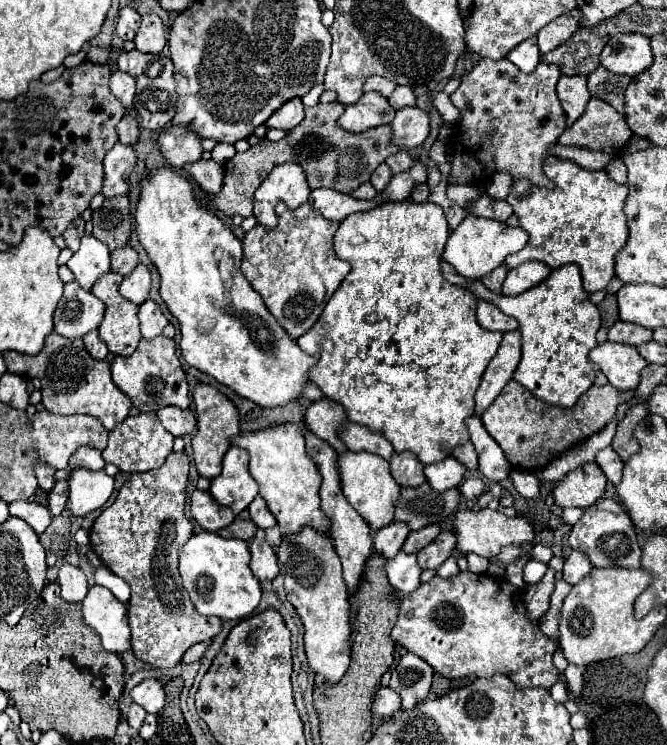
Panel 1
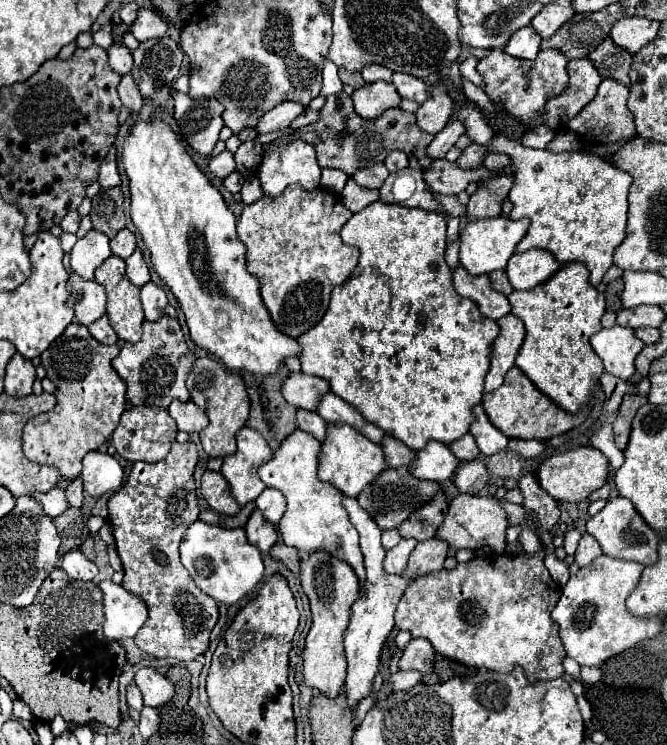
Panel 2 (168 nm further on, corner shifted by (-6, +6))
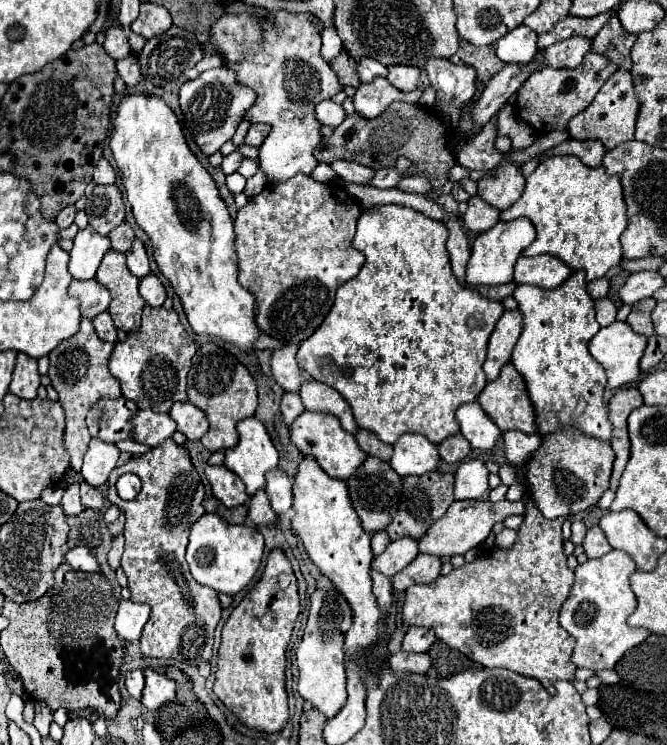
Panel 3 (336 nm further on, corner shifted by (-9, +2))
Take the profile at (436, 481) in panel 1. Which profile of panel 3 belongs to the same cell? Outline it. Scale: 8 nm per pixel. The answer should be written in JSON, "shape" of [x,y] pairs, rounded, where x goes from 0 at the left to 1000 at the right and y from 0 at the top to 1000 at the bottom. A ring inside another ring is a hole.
{"shape":[[[601,583],[589,596],[583,626],[598,639],[631,639],[655,631],[655,599],[631,583]]]}

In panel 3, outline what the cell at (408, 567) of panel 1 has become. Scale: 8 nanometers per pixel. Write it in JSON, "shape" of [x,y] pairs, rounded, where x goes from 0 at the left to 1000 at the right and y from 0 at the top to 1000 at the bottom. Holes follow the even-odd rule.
{"shape":[[[598,722],[583,728],[574,744],[559,749],[556,765],[571,768],[580,776],[589,776],[598,765],[604,765],[625,746],[625,728],[619,722]]]}

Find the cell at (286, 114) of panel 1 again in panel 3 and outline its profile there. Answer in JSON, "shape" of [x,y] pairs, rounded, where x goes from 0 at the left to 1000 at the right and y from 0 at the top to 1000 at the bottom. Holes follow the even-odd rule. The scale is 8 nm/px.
{"shape":[[[376,166],[373,177],[367,183],[367,193],[388,199],[394,193],[394,188],[403,183],[403,177],[406,177],[403,166]]]}

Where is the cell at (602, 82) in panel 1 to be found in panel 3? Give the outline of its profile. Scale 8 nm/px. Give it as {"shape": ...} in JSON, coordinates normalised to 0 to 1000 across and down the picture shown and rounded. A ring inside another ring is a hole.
{"shape":[[[916,19],[913,27],[910,27],[910,32],[898,40],[898,46],[889,54],[889,70],[907,72],[928,91],[946,94],[943,67],[952,59],[952,54],[955,54],[955,46],[937,43],[937,38],[931,35],[925,19]]]}

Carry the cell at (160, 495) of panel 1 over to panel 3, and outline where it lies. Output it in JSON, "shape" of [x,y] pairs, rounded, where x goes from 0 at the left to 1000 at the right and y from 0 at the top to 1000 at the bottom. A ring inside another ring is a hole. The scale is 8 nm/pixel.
{"shape":[[[256,588],[226,601],[214,612],[196,615],[190,623],[175,626],[163,639],[166,677],[175,677],[187,693],[187,741],[181,762],[190,770],[199,808],[226,813],[226,830],[214,843],[211,875],[223,883],[262,883],[265,889],[298,894],[316,883],[319,851],[331,832],[331,808],[322,792],[298,784],[277,754],[277,736],[283,709],[298,698],[304,685],[307,655],[286,620],[283,604],[262,596]],[[181,636],[205,636],[214,647],[211,660],[199,671],[181,671],[172,647]]]}

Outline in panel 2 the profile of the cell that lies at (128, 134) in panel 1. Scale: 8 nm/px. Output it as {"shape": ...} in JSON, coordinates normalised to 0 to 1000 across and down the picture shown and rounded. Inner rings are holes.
{"shape":[[[195,99],[180,107],[177,126],[180,126],[183,140],[192,145],[195,153],[207,153],[207,150],[210,150],[216,134],[213,134],[213,129],[210,129],[210,123],[207,123],[207,115],[201,115],[201,107],[198,107]]]}

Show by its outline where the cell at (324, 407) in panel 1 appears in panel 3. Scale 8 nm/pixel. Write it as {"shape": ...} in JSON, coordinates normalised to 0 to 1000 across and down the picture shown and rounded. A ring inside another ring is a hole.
{"shape":[[[442,460],[426,462],[423,467],[412,467],[406,475],[406,499],[415,515],[424,523],[445,523],[457,510],[466,510],[466,505],[445,491],[444,474],[447,463]]]}

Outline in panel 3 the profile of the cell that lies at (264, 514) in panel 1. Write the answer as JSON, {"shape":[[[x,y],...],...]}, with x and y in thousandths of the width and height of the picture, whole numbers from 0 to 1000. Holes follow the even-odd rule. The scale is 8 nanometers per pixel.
{"shape":[[[418,628],[412,631],[403,631],[397,636],[400,642],[400,650],[397,650],[397,658],[400,658],[400,666],[406,671],[406,679],[415,690],[424,690],[436,682],[439,677],[439,644]]]}

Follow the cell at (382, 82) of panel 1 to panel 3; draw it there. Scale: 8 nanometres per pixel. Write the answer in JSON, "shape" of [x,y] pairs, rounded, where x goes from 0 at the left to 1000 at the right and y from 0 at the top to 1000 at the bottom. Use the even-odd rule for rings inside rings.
{"shape":[[[544,75],[535,81],[535,99],[538,99],[541,110],[556,110],[556,105],[562,105],[562,102],[577,102],[580,91],[571,83]]]}

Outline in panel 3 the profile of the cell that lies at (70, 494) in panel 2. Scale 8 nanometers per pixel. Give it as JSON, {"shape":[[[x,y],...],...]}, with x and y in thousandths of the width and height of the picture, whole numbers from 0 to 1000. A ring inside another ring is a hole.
{"shape":[[[121,647],[121,674],[127,682],[142,682],[142,685],[151,685],[157,679],[154,660],[148,655],[133,652],[130,647]]]}

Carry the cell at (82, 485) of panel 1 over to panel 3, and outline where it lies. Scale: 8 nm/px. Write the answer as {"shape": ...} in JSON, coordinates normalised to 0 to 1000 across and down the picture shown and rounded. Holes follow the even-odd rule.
{"shape":[[[136,588],[133,604],[127,607],[127,615],[124,615],[124,628],[121,628],[127,647],[136,652],[157,650],[166,631],[175,626],[178,609],[181,607],[172,596],[151,593],[148,588]]]}

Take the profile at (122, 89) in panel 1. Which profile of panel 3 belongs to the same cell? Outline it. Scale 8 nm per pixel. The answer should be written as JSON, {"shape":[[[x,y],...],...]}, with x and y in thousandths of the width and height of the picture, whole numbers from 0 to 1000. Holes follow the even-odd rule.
{"shape":[[[166,35],[160,43],[157,43],[157,56],[154,56],[160,72],[175,81],[187,72],[196,70],[193,64],[193,51],[190,51],[190,43],[181,38],[181,35]]]}

